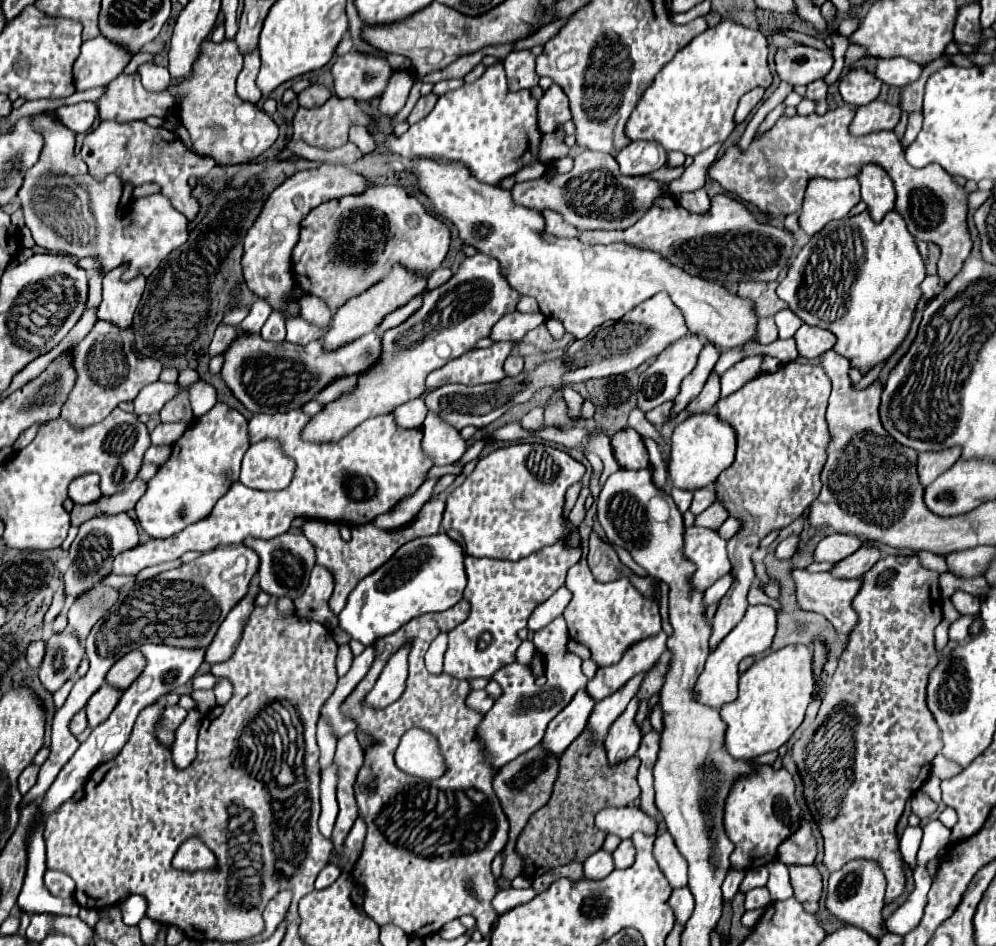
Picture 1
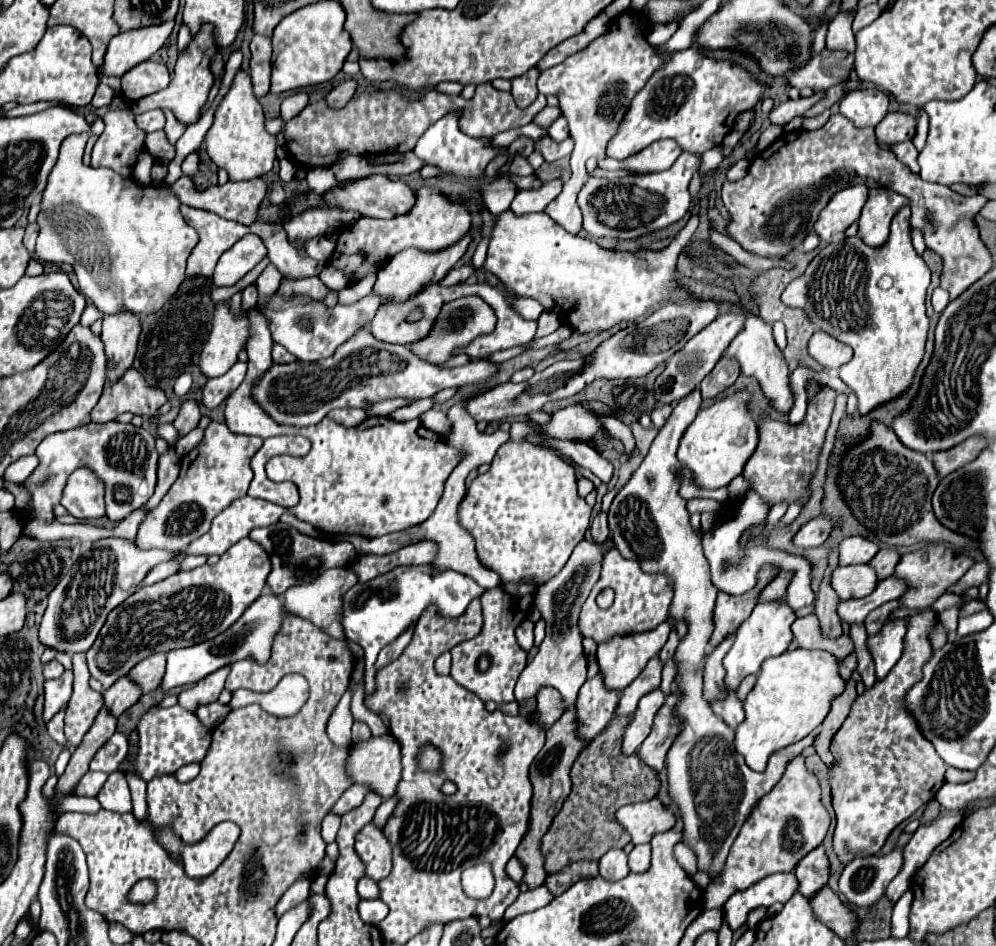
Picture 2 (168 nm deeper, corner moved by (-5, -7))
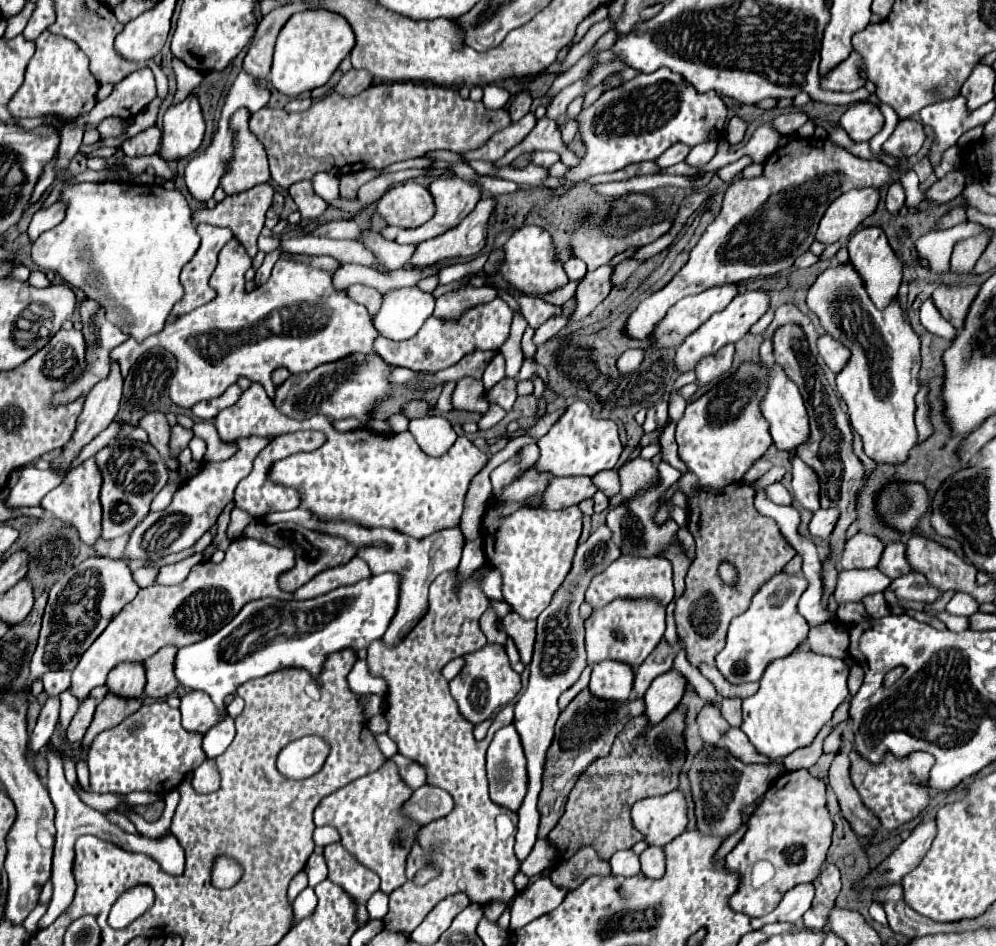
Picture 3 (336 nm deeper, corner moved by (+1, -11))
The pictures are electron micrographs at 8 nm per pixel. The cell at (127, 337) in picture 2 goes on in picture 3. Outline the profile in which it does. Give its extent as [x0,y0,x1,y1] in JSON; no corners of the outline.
[51,361,123,469]

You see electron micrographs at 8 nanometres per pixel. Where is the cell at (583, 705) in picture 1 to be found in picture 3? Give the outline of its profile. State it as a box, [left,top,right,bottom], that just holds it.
[589,661,633,703]

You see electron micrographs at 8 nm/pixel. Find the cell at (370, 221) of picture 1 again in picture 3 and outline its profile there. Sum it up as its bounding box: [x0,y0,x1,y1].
[381,177,481,245]

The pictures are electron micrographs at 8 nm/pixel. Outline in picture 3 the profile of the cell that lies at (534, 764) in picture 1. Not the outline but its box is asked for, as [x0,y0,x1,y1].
[539,691,645,839]

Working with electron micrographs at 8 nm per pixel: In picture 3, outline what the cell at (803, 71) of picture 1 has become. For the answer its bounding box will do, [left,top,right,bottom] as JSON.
[821,51,865,91]

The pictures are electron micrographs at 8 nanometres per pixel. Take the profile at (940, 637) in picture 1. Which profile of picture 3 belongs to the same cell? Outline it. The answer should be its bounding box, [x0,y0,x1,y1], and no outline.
[947,593,977,617]

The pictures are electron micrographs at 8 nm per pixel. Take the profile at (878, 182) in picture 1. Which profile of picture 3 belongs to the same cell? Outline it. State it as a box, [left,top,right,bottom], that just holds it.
[849,227,901,309]

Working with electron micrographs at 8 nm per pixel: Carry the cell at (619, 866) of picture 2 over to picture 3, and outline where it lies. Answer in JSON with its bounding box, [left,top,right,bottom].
[609,851,641,877]

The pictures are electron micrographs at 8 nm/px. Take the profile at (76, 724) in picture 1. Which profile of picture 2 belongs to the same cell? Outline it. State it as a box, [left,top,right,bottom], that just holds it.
[65,653,103,745]

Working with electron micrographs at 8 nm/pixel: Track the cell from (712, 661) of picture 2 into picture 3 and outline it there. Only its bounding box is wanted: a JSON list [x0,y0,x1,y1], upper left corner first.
[697,703,729,745]

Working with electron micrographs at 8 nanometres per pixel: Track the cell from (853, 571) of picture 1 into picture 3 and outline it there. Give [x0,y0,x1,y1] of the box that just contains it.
[877,543,911,579]

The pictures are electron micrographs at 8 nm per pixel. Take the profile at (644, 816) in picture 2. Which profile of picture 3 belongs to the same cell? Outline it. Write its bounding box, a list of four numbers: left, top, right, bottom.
[631,791,687,845]

